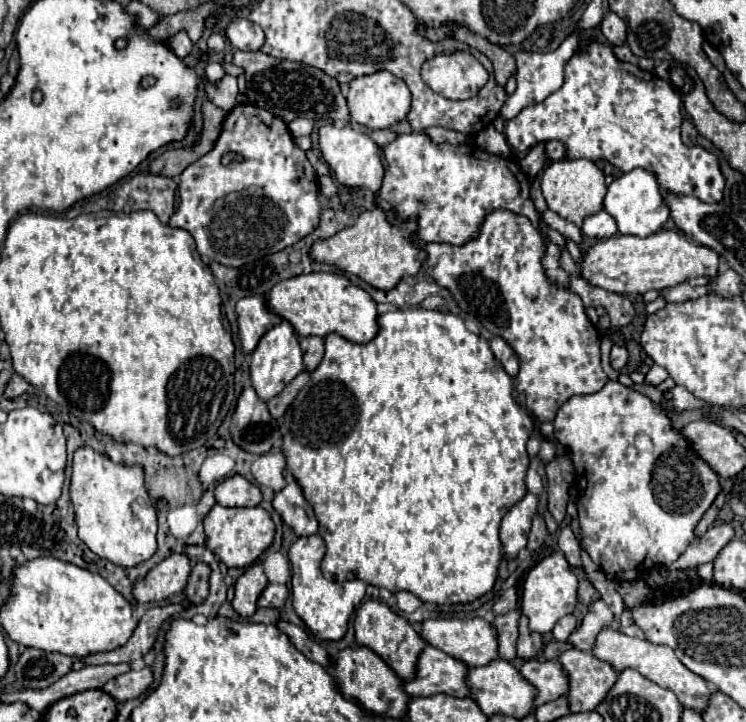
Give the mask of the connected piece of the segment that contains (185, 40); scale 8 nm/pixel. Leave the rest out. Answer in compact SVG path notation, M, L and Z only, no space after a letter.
M180 32L180 34L172 36L172 38L168 40L168 46L170 46L170 48L176 52L176 56L180 56L180 58L190 56L190 52L192 52L192 48L194 48L194 44L192 44L192 40L188 38L186 32Z

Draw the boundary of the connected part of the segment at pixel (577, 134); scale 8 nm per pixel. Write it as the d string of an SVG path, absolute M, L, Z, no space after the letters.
M590 42L584 50L576 50L566 62L562 88L550 94L544 102L524 108L516 118L506 122L504 134L510 148L516 152L526 152L540 142L560 140L566 146L566 158L588 158L594 162L606 160L622 172L630 172L634 168L652 170L658 176L658 184L664 192L672 192L676 196L694 196L702 202L720 202L726 180L720 170L718 156L702 146L686 146L680 138L680 124L682 100L668 82L652 72L640 70L634 64L618 60L608 44Z

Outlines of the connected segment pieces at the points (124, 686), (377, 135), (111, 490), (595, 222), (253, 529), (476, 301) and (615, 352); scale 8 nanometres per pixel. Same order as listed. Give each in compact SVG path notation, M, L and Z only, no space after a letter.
M148 666L142 670L128 670L102 686L102 692L110 694L116 702L126 702L138 698L152 684L152 672Z
M374 130L374 132L372 132L372 140L374 140L378 146L388 146L394 138L396 138L396 134L390 132L390 130Z
M80 446L72 460L70 498L76 514L78 538L100 558L132 568L156 552L156 508L144 488L144 468L140 464L116 464L106 454L100 454L90 446Z
M600 210L592 216L588 216L582 224L582 234L584 236L590 236L590 238L610 238L618 232L618 226L614 222L614 218L606 212L606 210Z
M216 504L204 518L204 532L206 532L206 548L212 550L222 560L222 564L226 564L228 568L248 568L272 544L274 522L270 514L260 506L226 508Z
M508 210L492 212L480 228L480 236L464 246L450 244L424 244L412 238L412 244L422 248L428 258L426 266L436 284L448 288L458 300L460 308L482 322L492 334L502 336L520 358L520 372L516 376L516 390L526 396L526 408L540 422L554 420L560 406L572 396L588 394L588 386L604 386L608 382L606 372L600 366L600 334L588 320L582 300L564 288L556 288L546 278L540 258L544 254L544 242L538 230L528 218L510 214Z
M612 346L612 352L610 352L610 364L614 370L622 370L628 362L628 352L624 346Z

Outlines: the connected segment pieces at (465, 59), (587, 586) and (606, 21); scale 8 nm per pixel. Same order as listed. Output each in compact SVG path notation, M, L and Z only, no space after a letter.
M466 52L436 54L422 66L422 80L448 100L468 100L488 82L486 68Z
M570 568L574 572L574 576L578 578L580 586L578 586L578 598L584 602L584 604L592 604L596 600L600 600L600 592L586 580L584 576L584 570L582 568Z
M606 12L602 22L600 22L600 30L606 36L606 40L614 46L622 46L626 42L626 24L622 18L618 18L618 14L614 12Z

